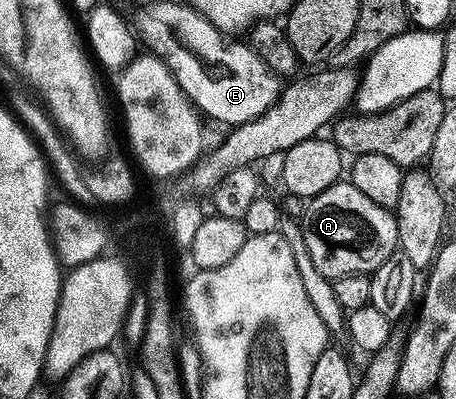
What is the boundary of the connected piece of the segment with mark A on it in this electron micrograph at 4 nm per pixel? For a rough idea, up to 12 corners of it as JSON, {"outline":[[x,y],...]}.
{"outline":[[341,179],[307,198],[303,252],[323,277],[397,252],[393,210]]}

